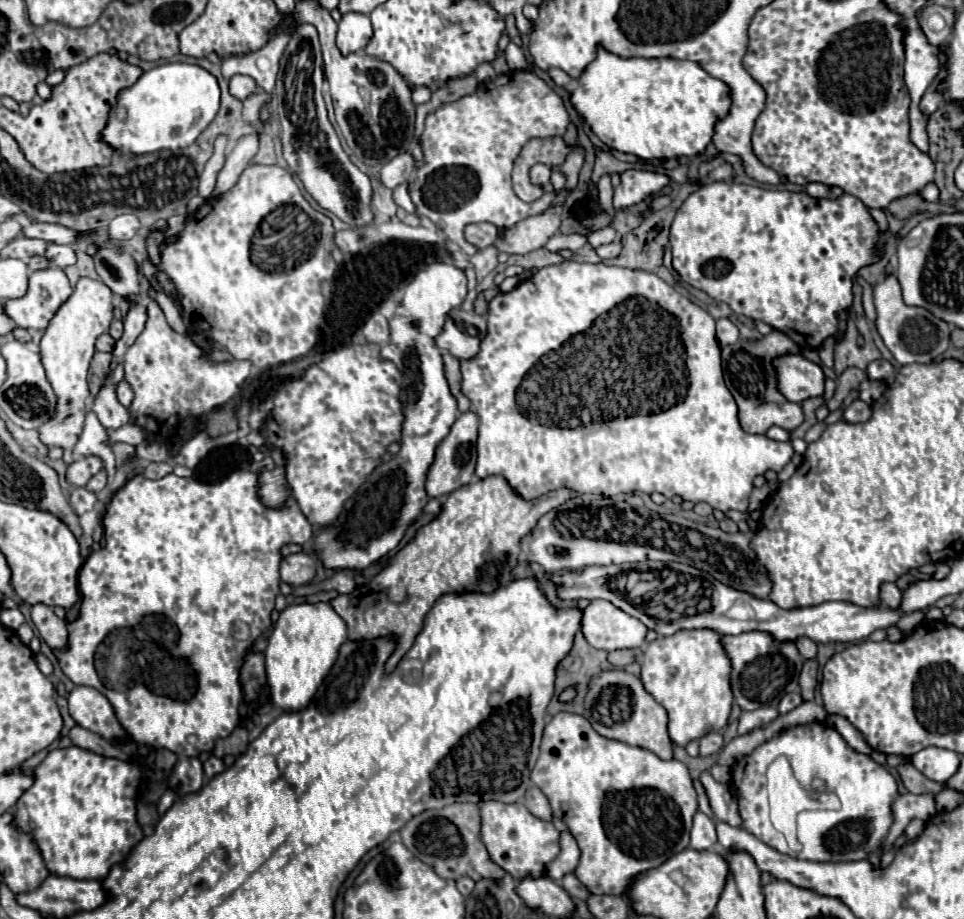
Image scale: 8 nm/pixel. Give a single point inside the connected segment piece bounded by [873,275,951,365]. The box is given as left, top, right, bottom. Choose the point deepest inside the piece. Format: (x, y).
(913, 335)

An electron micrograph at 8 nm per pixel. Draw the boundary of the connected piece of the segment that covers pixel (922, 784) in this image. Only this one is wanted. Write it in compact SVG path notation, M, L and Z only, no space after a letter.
M909 761L897 767L903 785L907 787L907 791L919 795L919 793L939 793L943 789L943 783L931 781L927 777L923 777L923 773L919 773Z

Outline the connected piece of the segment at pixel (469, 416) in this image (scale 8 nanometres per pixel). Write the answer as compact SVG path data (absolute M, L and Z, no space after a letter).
M467 411L461 413L451 425L451 433L439 443L439 449L435 451L435 465L431 465L431 473L427 473L427 497L441 497L449 495L451 491L467 485L473 479L475 471L475 441L477 441L477 427L479 419L475 413Z

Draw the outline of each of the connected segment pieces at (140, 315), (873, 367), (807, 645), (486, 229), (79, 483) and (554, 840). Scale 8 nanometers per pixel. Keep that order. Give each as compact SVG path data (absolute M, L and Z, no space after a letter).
M137 303L137 307L129 309L129 313L127 313L127 317L125 317L125 321L123 321L123 325L125 325L123 337L115 343L115 349L111 351L111 355L113 355L113 361L111 361L111 373L115 371L119 359L125 355L127 347L131 347L131 345L135 343L137 335L143 331L145 321L147 321L147 313L145 313L145 307L143 307L143 305Z
M877 359L877 361L873 361L867 367L867 375L869 375L869 379L883 379L883 381L887 381L887 379L891 379L895 375L895 367L889 361L885 361L885 359Z
M799 637L799 641L795 641L795 645L797 645L803 659L811 659L817 655L817 645L809 637Z
M475 223L475 225L467 225L465 229L465 239L475 245L475 247L489 247L493 245L493 241L497 239L495 227L493 225L485 225L485 223Z
M83 457L73 461L67 467L67 483L73 487L83 487L99 469L103 467L103 463L99 461L99 457Z
M487 801L479 803L481 809L481 837L487 845L491 859L501 865L513 879L521 879L525 875L541 877L545 863L553 861L559 855L559 831L553 827L551 821L543 821L529 813L529 809L519 803L501 803L501 801Z

